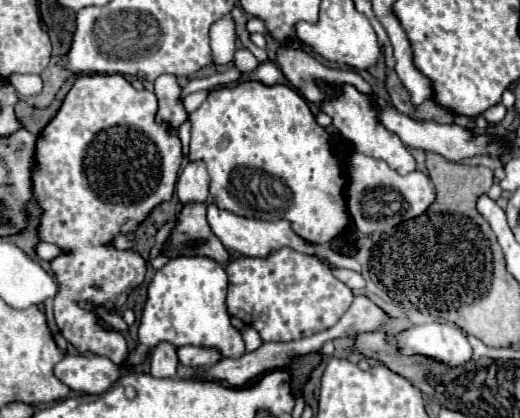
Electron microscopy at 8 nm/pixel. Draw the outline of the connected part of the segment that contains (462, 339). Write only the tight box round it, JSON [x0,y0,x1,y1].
[393,322,473,366]

